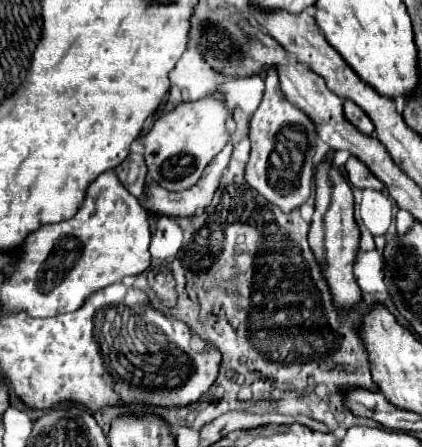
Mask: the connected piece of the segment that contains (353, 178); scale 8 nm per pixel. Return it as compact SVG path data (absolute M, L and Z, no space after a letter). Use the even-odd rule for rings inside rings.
M351 157L345 165L347 169L347 175L349 175L349 181L353 187L357 189L375 189L375 191L383 191L385 185L357 159L357 157Z

